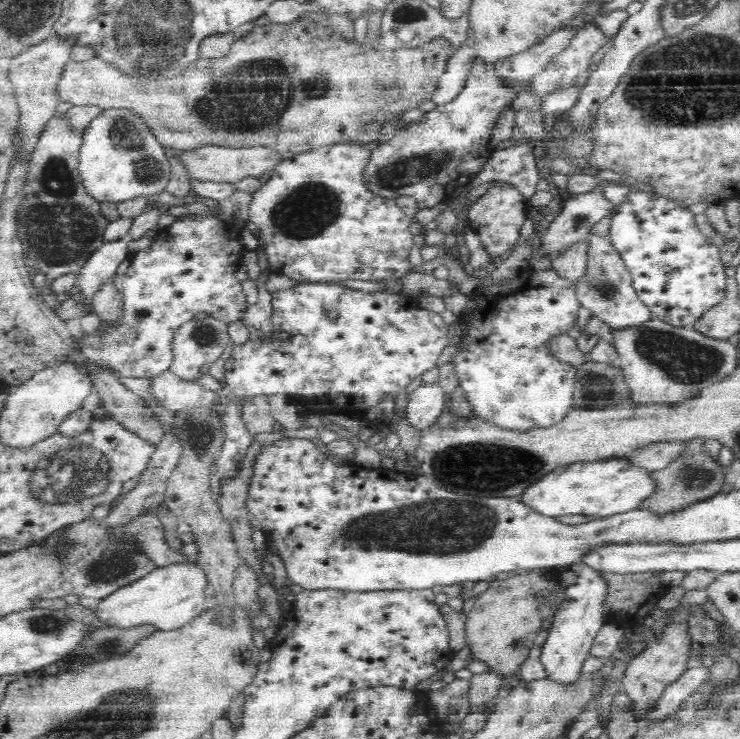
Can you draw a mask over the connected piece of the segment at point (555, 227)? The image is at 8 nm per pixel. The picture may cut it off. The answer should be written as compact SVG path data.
M602 186L566 196L562 210L549 224L549 228L536 239L548 256L578 239L586 239L590 228L602 218L609 216L614 208L606 198Z

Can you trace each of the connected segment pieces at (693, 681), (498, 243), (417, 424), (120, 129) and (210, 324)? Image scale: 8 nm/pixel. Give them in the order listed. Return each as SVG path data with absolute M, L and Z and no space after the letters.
M706 664L687 668L664 692L664 696L660 698L656 710L646 718L646 721L655 721L663 719L668 713L675 711L678 705L689 694L692 694L696 688L702 684L710 676L710 667Z
M497 180L494 181L494 184L492 184L492 186L490 186L490 188L476 200L467 211L467 226L470 226L470 228L472 228L471 230L474 230L477 233L490 255L502 256L503 252L511 251L516 245L520 234L520 228L526 220L527 208L528 205L526 204L526 201L523 200L520 191L514 185L508 183L508 181Z
M436 382L421 384L408 395L404 409L408 424L420 434L428 434L446 408L446 396L442 387Z
M110 107L94 115L83 128L79 148L79 170L88 193L102 201L124 200L134 195L156 195L164 191L171 175L170 162L164 152L164 143L154 135L152 127L132 108Z
M206 316L206 318L192 317L174 331L173 336L173 361L169 371L184 380L198 381L201 373L212 362L220 357L229 341L227 324L218 318Z

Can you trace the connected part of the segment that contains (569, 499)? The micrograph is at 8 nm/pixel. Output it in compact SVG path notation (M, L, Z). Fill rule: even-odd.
M626 458L568 463L527 484L517 499L530 511L546 517L555 518L566 514L614 516L637 510L652 494L653 484L648 474L646 470L632 466Z

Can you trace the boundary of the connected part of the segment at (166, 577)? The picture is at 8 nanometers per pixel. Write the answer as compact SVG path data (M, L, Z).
M178 562L154 570L104 600L94 602L99 622L120 627L150 623L160 630L176 630L208 607L209 600L204 595L209 585L208 578L205 570L195 562Z

